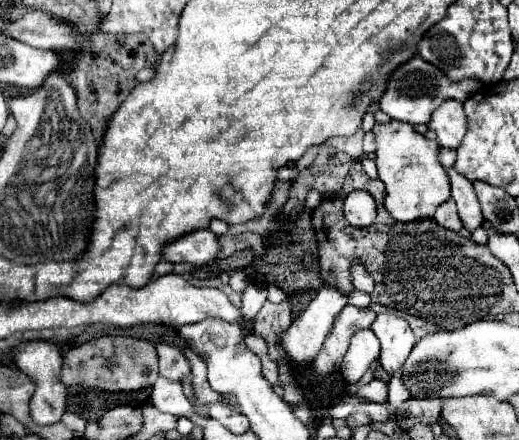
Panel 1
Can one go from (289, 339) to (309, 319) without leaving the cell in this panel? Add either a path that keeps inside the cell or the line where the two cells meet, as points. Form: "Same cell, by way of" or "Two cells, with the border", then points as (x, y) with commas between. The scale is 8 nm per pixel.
Same cell, by way of (302, 333)

